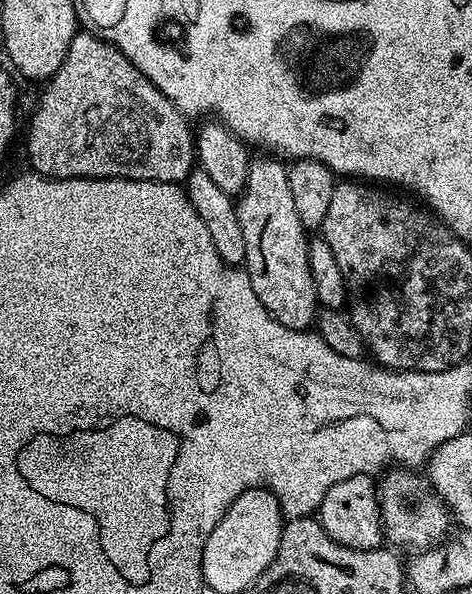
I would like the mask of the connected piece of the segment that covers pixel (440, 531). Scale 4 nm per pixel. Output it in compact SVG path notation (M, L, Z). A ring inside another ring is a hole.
M389 469L381 477L379 510L384 538L388 542L390 539L394 548L410 547L413 553L438 546L450 534L451 516L445 502L429 484L428 478L417 469Z

